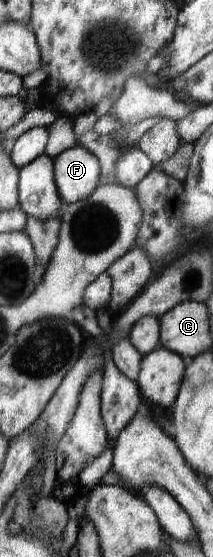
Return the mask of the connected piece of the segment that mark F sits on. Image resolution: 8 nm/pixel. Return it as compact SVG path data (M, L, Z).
M78 144L57 155L54 163L56 184L64 205L88 198L102 182L98 159Z

